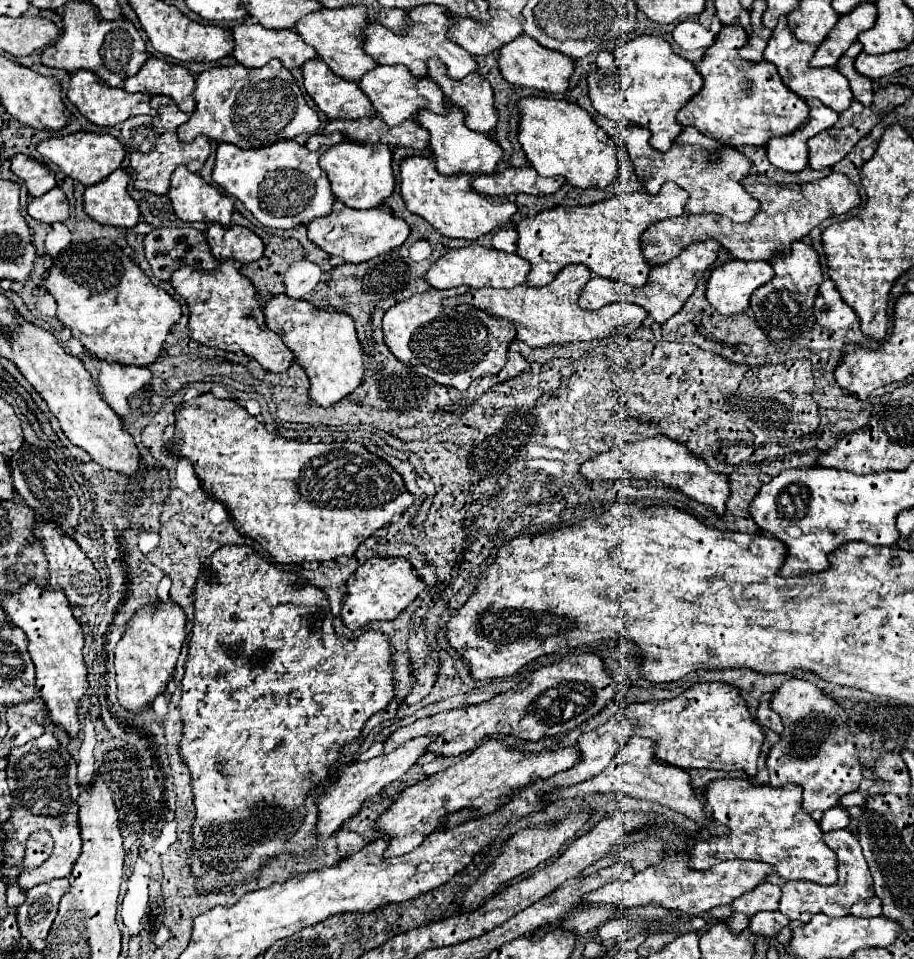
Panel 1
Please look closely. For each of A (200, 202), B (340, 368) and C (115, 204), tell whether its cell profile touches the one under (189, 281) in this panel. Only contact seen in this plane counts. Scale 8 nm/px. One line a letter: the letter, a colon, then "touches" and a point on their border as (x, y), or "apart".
A: apart
B: touches (276, 333)
C: apart

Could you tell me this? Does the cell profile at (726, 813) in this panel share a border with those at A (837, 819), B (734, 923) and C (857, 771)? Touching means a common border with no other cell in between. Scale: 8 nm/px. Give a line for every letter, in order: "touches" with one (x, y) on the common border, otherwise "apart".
A: touches (821, 827)
B: apart
C: touches (802, 792)

